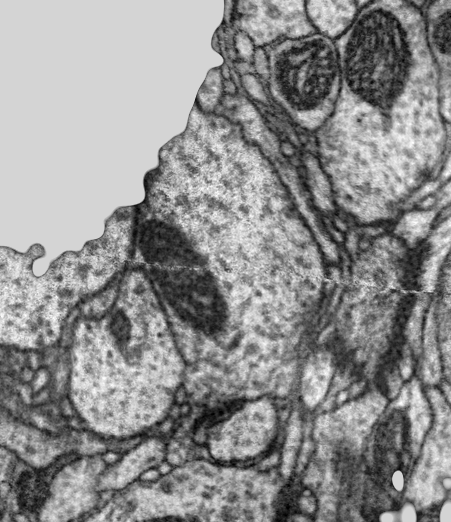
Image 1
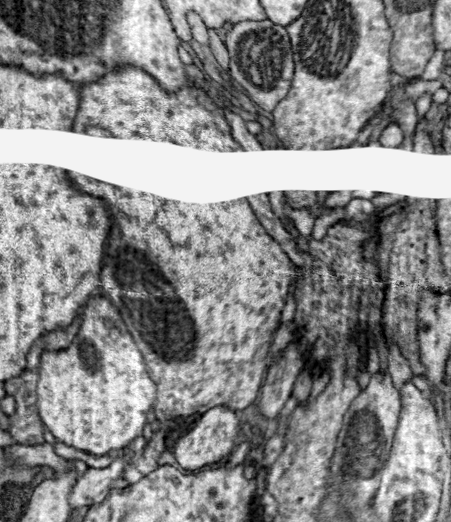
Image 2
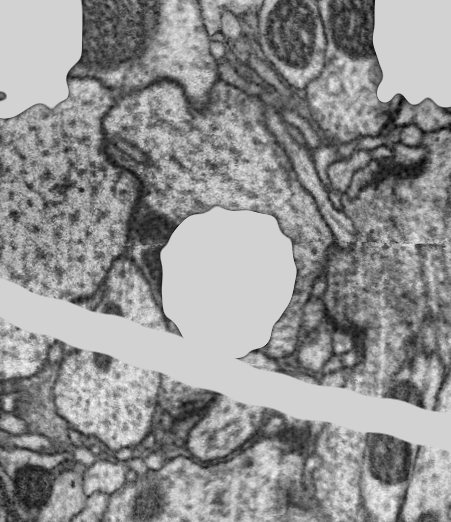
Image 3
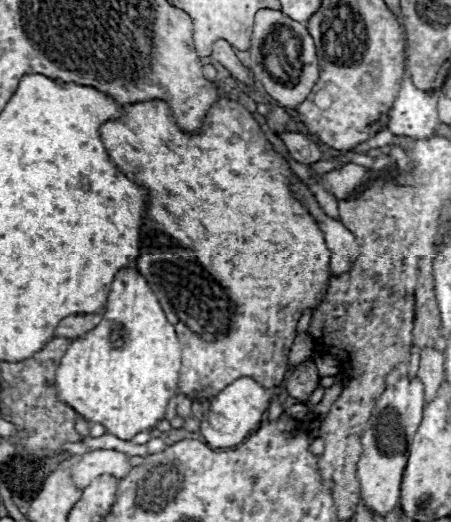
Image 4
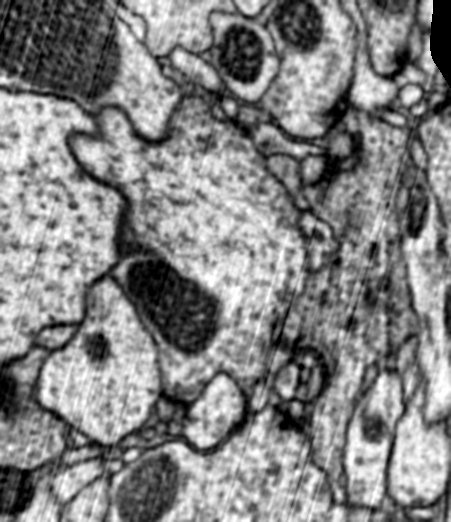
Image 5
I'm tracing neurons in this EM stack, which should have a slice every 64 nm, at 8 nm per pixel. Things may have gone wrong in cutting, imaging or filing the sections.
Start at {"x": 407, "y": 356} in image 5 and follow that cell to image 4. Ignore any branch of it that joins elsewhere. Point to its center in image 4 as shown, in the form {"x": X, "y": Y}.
{"x": 432, "y": 367}

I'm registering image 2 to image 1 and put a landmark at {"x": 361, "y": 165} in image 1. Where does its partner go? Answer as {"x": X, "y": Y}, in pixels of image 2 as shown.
{"x": 311, "y": 136}

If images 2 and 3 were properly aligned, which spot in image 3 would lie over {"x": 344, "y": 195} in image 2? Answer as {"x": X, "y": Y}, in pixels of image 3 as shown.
{"x": 374, "y": 153}

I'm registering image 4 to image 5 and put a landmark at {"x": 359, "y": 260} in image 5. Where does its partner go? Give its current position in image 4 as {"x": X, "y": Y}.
{"x": 388, "y": 273}

